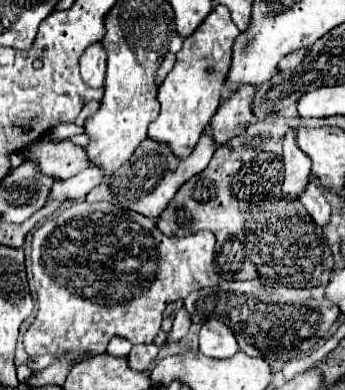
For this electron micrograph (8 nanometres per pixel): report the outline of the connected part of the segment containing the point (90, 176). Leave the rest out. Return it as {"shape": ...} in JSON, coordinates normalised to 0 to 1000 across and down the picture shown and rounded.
{"shape":[[[264,423],[258,433],[235,438],[229,449],[206,454],[206,459],[188,459],[177,469],[159,469],[154,474],[154,490],[148,490],[148,510],[241,510],[275,474],[287,474],[299,464],[299,444],[293,433],[275,423]]]}

